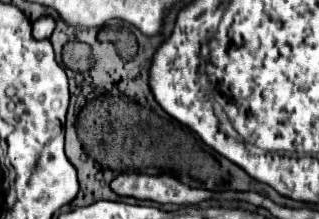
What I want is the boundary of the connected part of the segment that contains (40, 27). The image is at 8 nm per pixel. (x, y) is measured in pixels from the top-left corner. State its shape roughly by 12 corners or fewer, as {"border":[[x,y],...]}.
{"border":[[43,16],[33,24],[33,36],[45,40],[53,34],[55,20]]}

